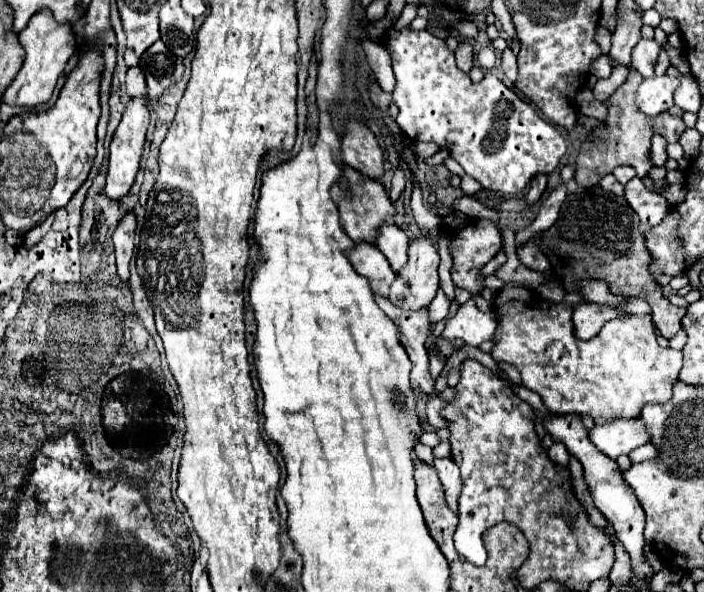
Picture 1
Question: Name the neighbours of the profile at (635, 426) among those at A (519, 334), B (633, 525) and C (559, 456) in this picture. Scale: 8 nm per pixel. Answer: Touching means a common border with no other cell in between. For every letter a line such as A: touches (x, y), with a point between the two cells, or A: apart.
A: touches (616, 419)
B: touches (598, 448)
C: apart

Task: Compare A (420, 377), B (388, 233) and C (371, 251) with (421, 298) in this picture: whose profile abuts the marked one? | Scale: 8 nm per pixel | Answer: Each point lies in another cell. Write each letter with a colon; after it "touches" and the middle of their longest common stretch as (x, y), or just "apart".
A: touches (405, 308)
B: touches (407, 259)
C: touches (391, 284)

